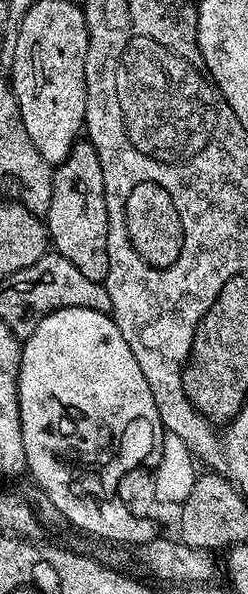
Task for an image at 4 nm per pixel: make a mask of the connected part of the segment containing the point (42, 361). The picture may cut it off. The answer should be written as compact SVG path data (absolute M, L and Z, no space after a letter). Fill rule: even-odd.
M69 307L53 311L51 315L40 321L40 325L36 325L36 329L22 343L20 373L18 374L18 404L20 405L20 429L24 437L26 471L38 482L39 489L43 491L41 494L52 501L57 514L61 515L62 513L74 526L110 541L130 543L135 547L141 547L157 538L158 531L152 521L153 518L137 518L118 496L120 477L124 477L124 473L128 473L132 469L143 466L147 462L145 459L150 454L150 458L155 454L156 444L160 439L156 397L152 397L152 389L148 389L148 380L144 378L144 373L140 369L140 361L136 361L132 349L128 349L128 341L124 341L120 329L117 328L113 318L107 312Z

